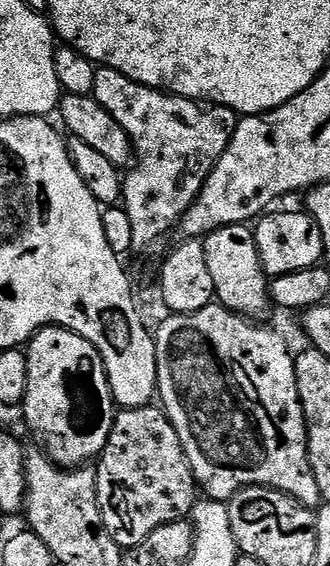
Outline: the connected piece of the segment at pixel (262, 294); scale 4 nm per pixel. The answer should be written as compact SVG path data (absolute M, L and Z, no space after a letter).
M242 223L226 225L203 236L202 242L206 249L206 265L210 269L220 306L245 317L260 317L270 307L270 279L265 275L260 260L255 230Z

